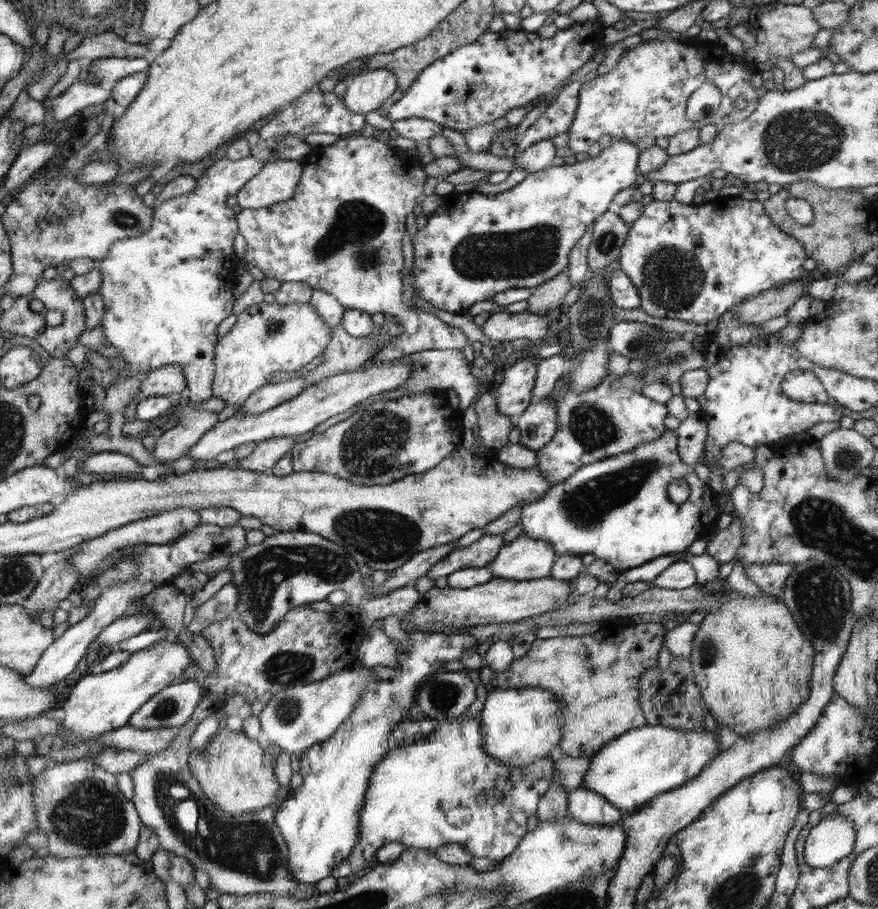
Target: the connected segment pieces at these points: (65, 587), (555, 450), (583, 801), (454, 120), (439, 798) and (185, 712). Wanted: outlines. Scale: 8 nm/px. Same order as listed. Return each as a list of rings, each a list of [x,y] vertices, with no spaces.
[[[76,548],[56,552],[58,560],[47,569],[35,592],[22,604],[27,615],[37,620],[42,612],[54,613],[60,601],[65,600],[72,591],[77,591],[78,578],[74,572],[68,572],[70,557]]]
[[[610,350],[610,372],[602,384],[596,389],[576,393],[561,387],[560,382],[549,392],[549,396],[557,396],[558,402],[558,432],[546,446],[535,451],[537,466],[551,484],[558,484],[587,464],[610,458],[622,453],[632,452],[638,445],[643,445],[658,437],[668,429],[664,418],[669,412],[666,405],[648,398],[637,390],[619,388],[615,390],[612,384],[626,371],[630,370],[627,356]]]
[[[586,788],[567,792],[568,815],[576,822],[587,824],[615,824],[622,821],[622,811],[612,807],[603,796]]]
[[[600,18],[558,29],[552,38],[520,30],[488,30],[474,42],[460,46],[424,69],[402,99],[389,106],[388,118],[392,122],[424,118],[460,133],[478,129],[502,118],[512,108],[524,108],[538,96],[550,95],[560,82],[594,59],[604,46],[604,28]]]
[[[479,716],[442,723],[431,734],[414,744],[393,748],[379,762],[370,776],[363,814],[360,817],[359,842],[346,861],[336,868],[334,878],[360,874],[372,865],[376,851],[391,842],[401,842],[405,849],[424,848],[433,851],[442,845],[458,843],[473,854],[498,864],[510,857],[528,832],[528,818],[536,816],[538,800],[551,788],[554,761],[550,756],[528,766],[506,766],[483,750],[482,722]]]
[[[179,681],[155,694],[132,716],[129,724],[146,730],[181,727],[193,716],[203,695],[200,683]]]

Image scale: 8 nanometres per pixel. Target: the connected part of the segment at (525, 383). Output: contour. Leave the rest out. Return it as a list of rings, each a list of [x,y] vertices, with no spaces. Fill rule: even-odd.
[[[532,353],[526,358],[518,359],[504,371],[504,380],[496,390],[497,409],[500,414],[515,419],[531,404],[530,397],[535,385],[537,360],[538,358]]]

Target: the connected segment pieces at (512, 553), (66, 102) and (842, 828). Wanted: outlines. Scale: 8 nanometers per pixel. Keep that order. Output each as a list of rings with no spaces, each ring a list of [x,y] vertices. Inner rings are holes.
[[[519,535],[503,544],[488,568],[496,578],[537,580],[551,575],[557,558],[548,542]]]
[[[80,80],[78,84],[72,84],[62,92],[59,97],[44,102],[44,105],[45,108],[52,109],[54,122],[58,123],[76,115],[86,106],[100,104],[110,99],[111,94],[112,90],[104,90],[100,84],[86,84]]]
[[[822,820],[810,829],[803,842],[803,856],[814,868],[828,868],[846,858],[855,845],[854,823],[842,820]]]

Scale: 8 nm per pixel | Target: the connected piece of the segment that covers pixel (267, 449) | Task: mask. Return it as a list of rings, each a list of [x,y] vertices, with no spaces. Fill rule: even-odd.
[[[286,436],[259,442],[248,456],[239,458],[232,466],[270,475],[278,459],[291,452],[291,448],[296,444],[294,439],[294,436]]]

